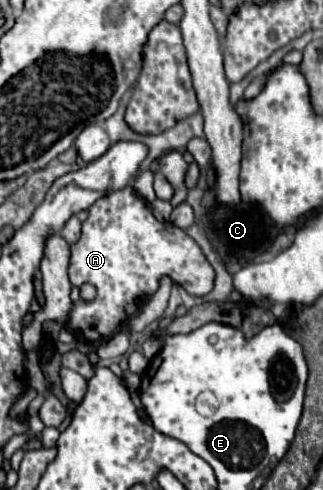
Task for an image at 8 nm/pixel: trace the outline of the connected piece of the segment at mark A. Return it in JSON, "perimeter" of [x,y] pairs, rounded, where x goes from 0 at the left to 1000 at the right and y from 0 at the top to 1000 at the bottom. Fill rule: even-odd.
{"perimeter":[[[390,380],[378,388],[341,392],[297,408],[279,429],[272,445],[254,453],[254,482],[235,498],[223,498],[223,527],[211,543],[211,563],[223,580],[223,633],[211,645],[211,665],[229,678],[229,686],[285,706],[310,706],[316,698],[341,694],[353,682],[372,678],[378,661],[396,653],[396,645],[415,641],[415,620],[433,620],[440,612],[458,612],[489,592],[489,571],[514,559],[533,567],[539,580],[563,584],[594,604],[632,604],[663,588],[669,555],[638,531],[625,506],[576,478],[576,469],[539,461],[533,453],[495,453],[477,445],[471,420],[440,408],[409,380]],[[272,576],[297,584],[297,608],[285,616],[260,616],[241,604],[241,588]]]}

